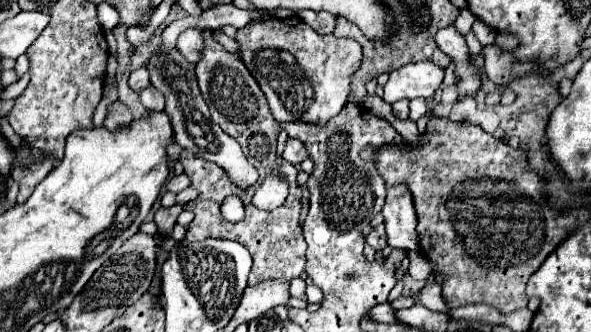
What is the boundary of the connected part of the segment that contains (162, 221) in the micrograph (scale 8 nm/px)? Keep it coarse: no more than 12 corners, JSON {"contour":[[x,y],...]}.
{"contour":[[183,205],[160,207],[154,221],[158,234],[170,238]]}

